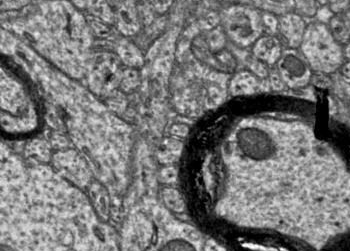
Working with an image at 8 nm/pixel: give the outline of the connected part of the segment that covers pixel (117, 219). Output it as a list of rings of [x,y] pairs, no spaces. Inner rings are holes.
[[[96,180],[90,183],[85,192],[99,220],[118,231],[124,221],[121,200],[111,200],[107,189]]]

